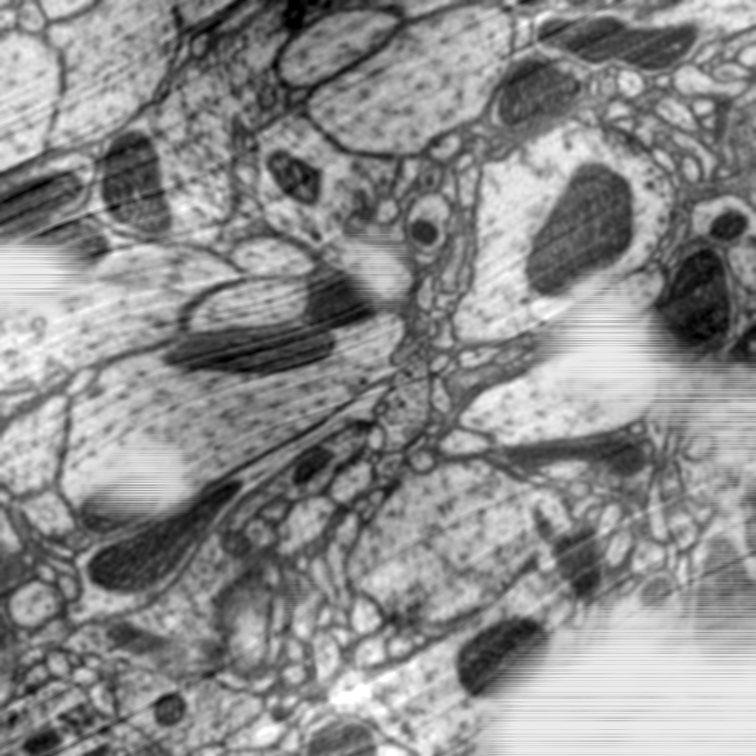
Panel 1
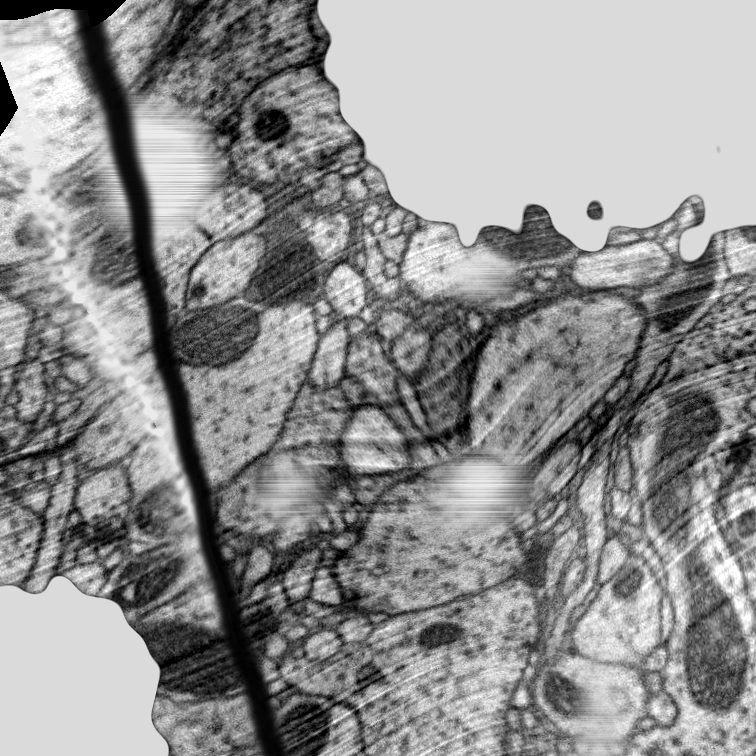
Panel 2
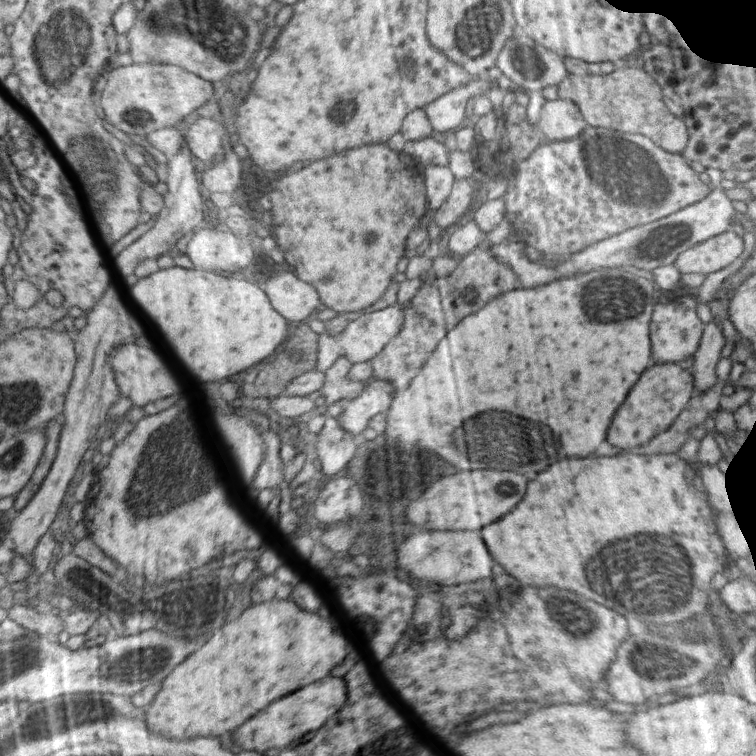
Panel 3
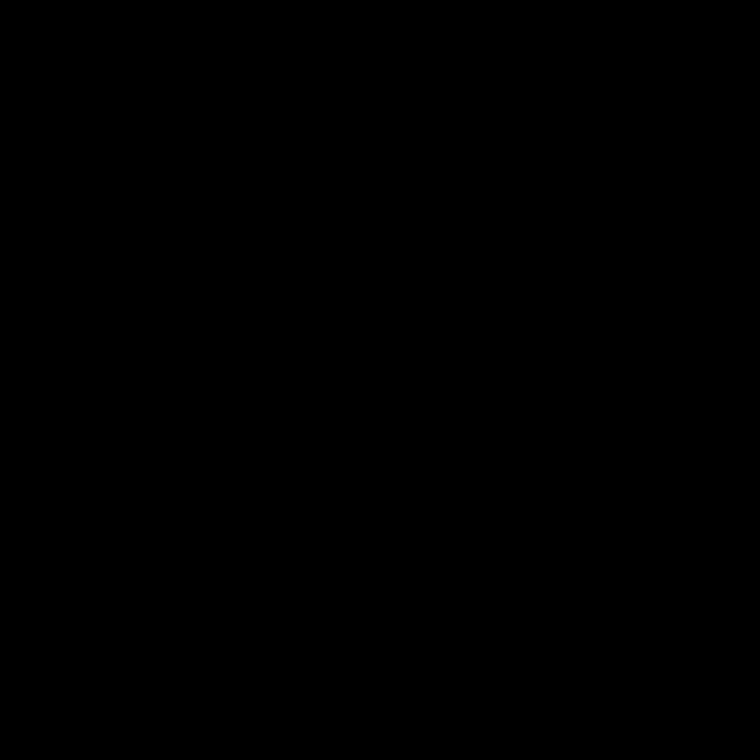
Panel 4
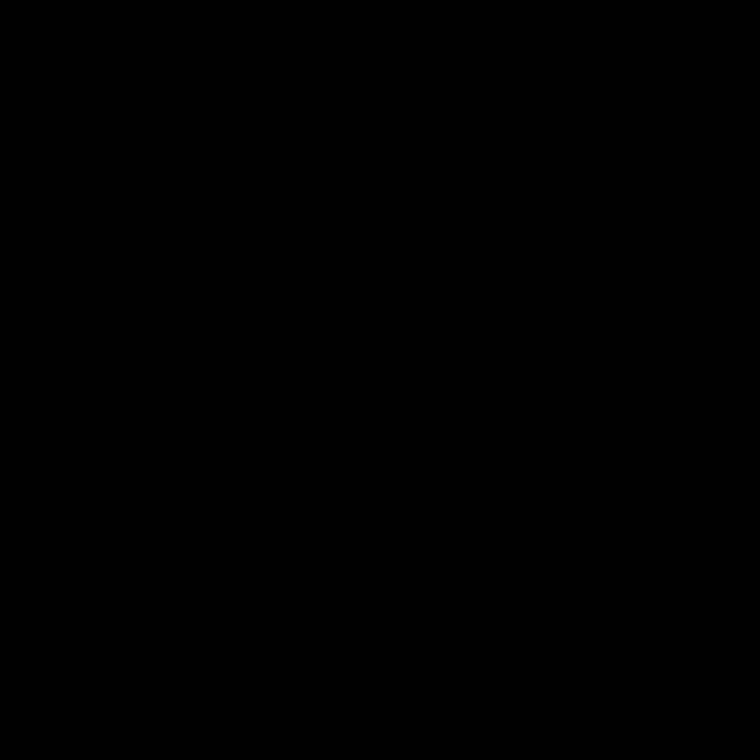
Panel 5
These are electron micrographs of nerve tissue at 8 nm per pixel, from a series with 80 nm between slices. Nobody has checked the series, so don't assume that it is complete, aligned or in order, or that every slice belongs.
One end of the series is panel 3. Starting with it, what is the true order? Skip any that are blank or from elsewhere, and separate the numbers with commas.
3, 2, 1

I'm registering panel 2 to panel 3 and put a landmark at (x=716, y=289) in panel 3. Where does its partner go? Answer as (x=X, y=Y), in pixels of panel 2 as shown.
(x=65, y=549)

